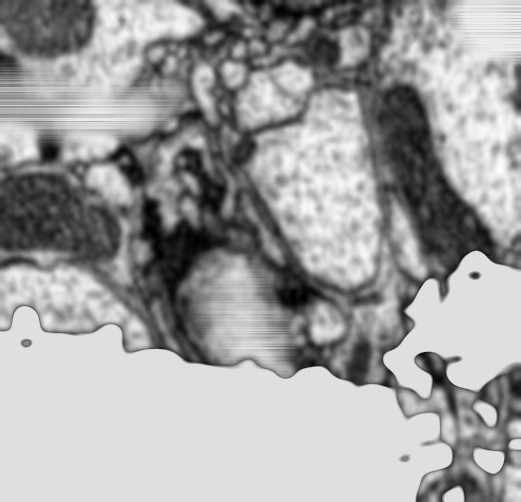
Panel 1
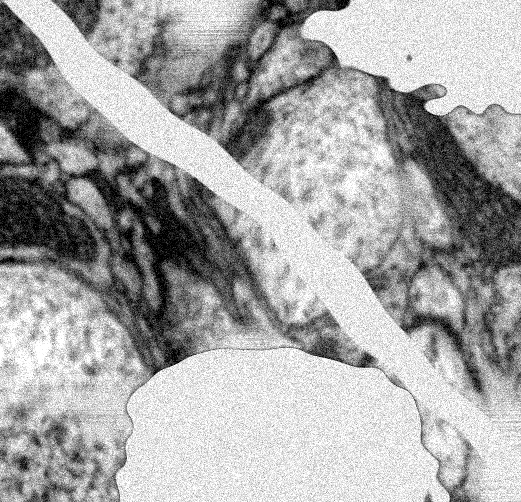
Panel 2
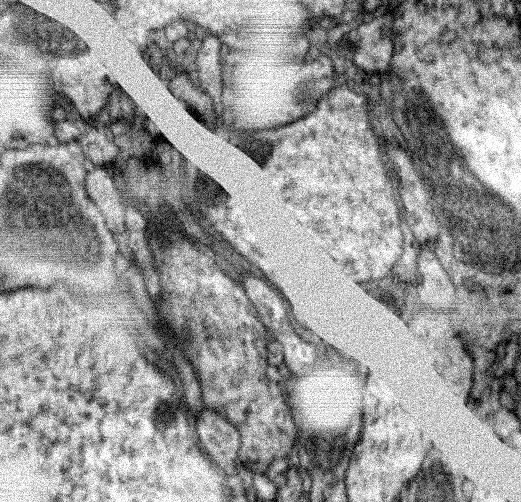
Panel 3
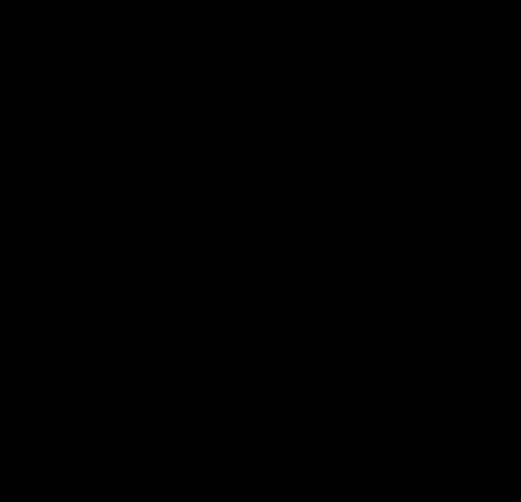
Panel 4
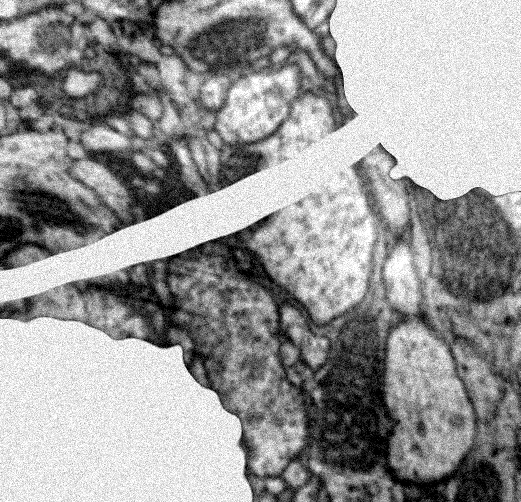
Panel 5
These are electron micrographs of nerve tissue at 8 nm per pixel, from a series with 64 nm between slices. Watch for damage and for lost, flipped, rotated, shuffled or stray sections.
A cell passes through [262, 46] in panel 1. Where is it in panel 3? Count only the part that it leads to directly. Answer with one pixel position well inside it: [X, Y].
[300, 46]

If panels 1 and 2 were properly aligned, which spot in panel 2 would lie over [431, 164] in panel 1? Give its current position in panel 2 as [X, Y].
[468, 165]

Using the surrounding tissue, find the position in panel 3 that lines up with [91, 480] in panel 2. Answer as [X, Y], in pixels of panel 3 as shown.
[94, 500]

